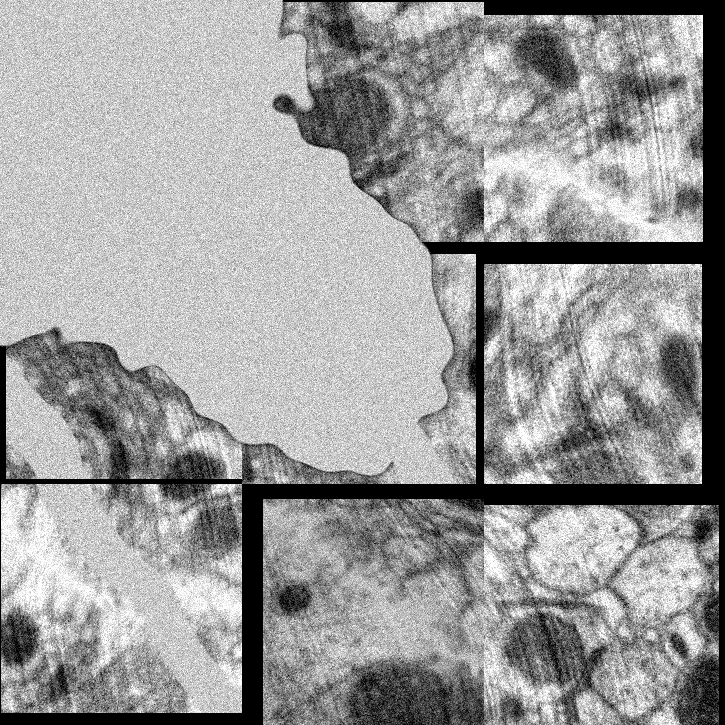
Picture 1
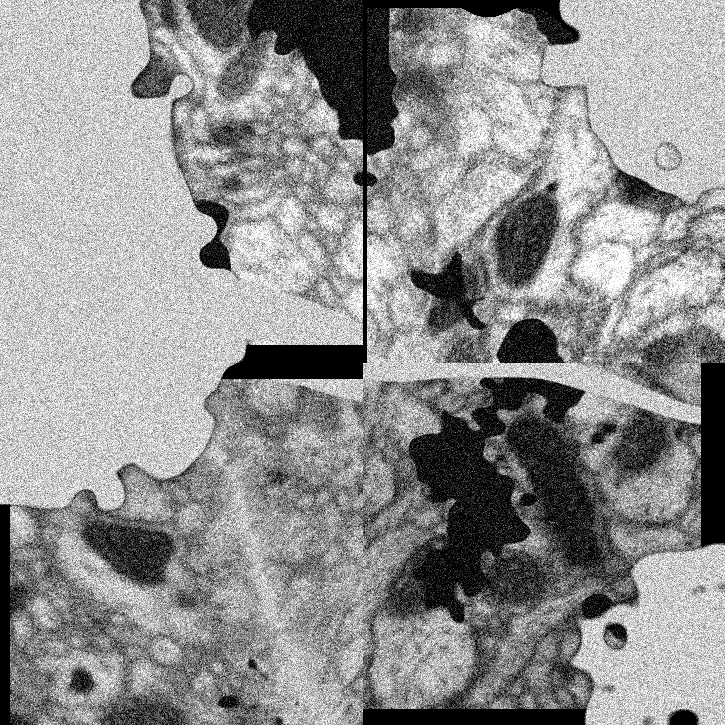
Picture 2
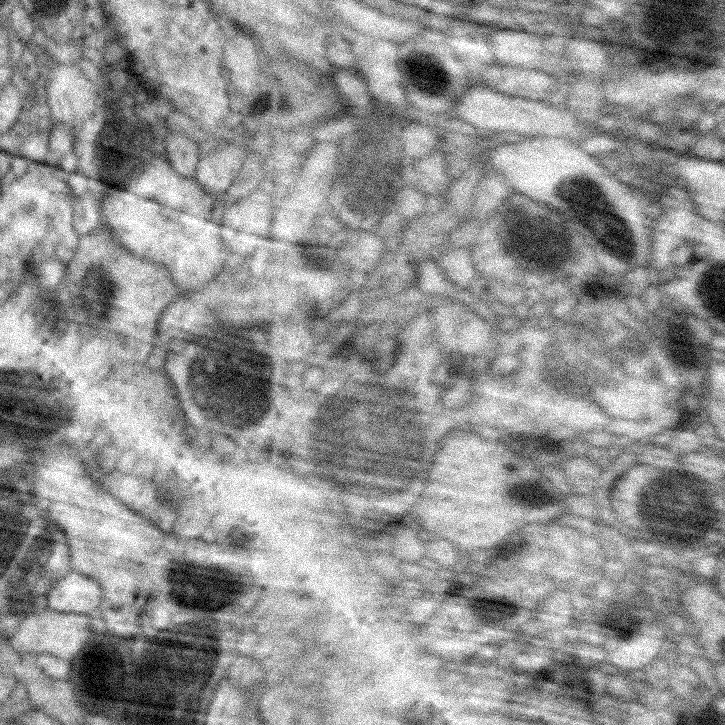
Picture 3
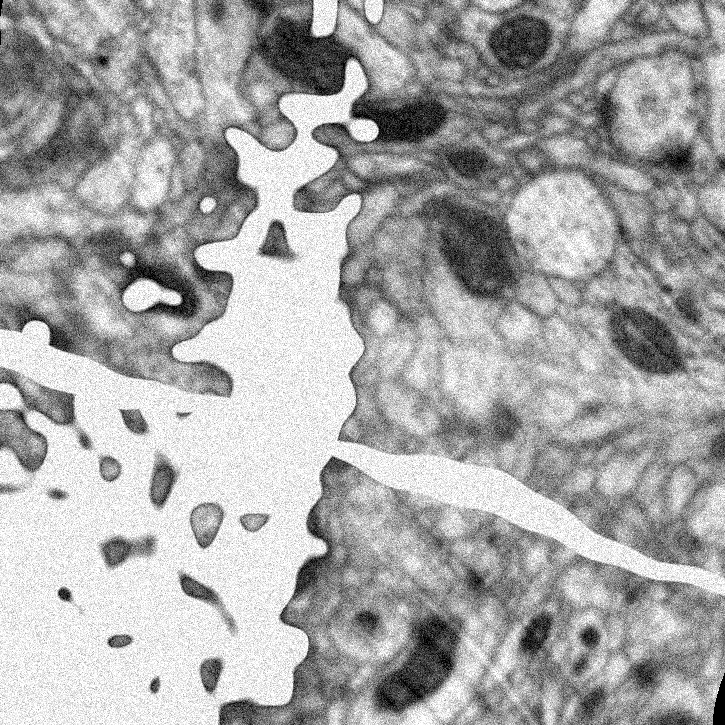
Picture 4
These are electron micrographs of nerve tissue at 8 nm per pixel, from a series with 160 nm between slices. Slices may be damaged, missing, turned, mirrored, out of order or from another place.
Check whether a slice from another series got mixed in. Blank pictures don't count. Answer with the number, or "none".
none

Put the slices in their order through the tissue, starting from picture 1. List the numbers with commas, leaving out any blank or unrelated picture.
1, 3, 2, 4

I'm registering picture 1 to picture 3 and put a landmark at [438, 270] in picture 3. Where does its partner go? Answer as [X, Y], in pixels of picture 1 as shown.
[527, 94]

